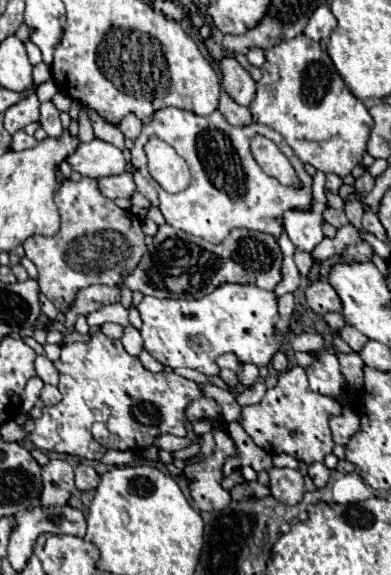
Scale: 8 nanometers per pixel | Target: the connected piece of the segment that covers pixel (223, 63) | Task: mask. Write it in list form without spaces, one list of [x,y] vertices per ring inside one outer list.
[[[224,56],[220,60],[220,72],[224,92],[238,104],[248,106],[256,94],[256,82],[250,78],[250,74],[238,64],[234,56]]]

